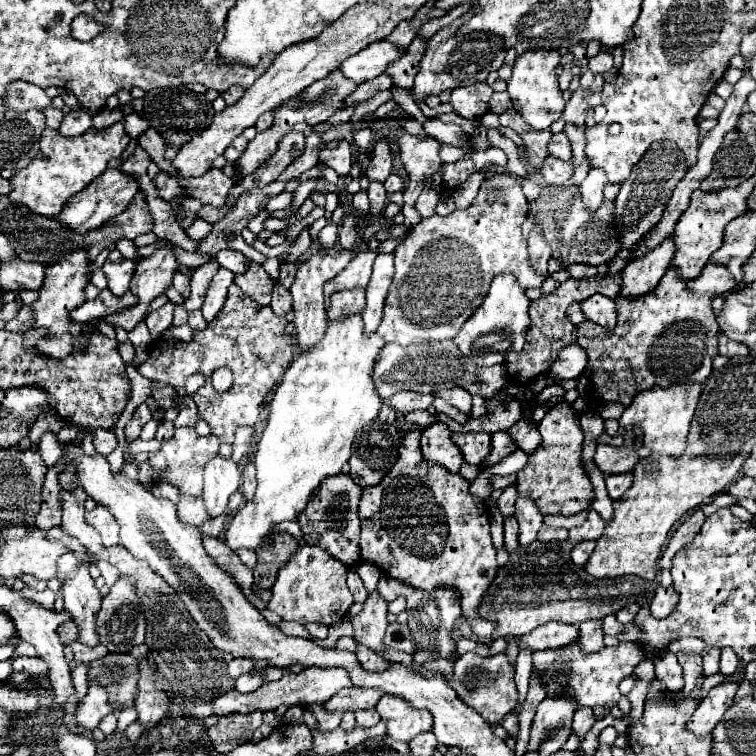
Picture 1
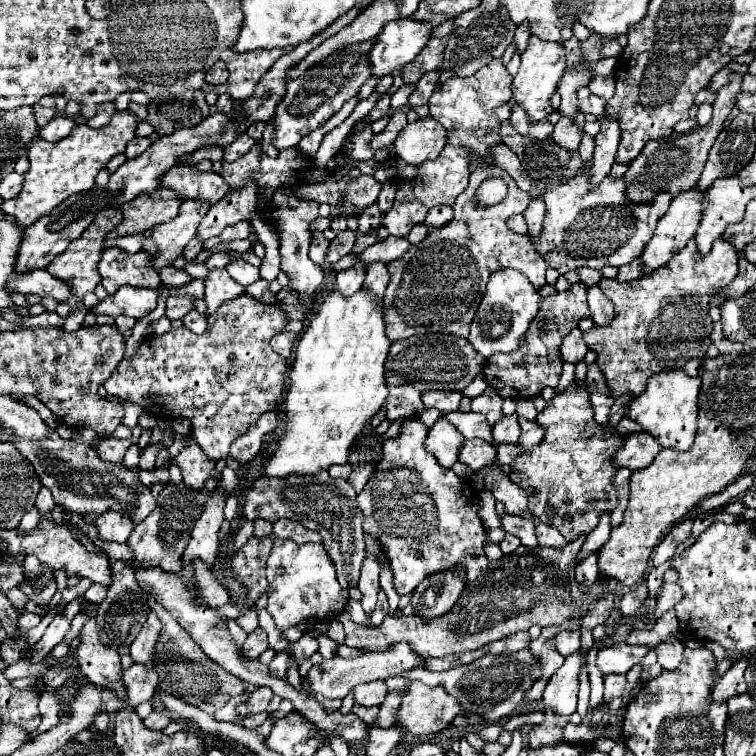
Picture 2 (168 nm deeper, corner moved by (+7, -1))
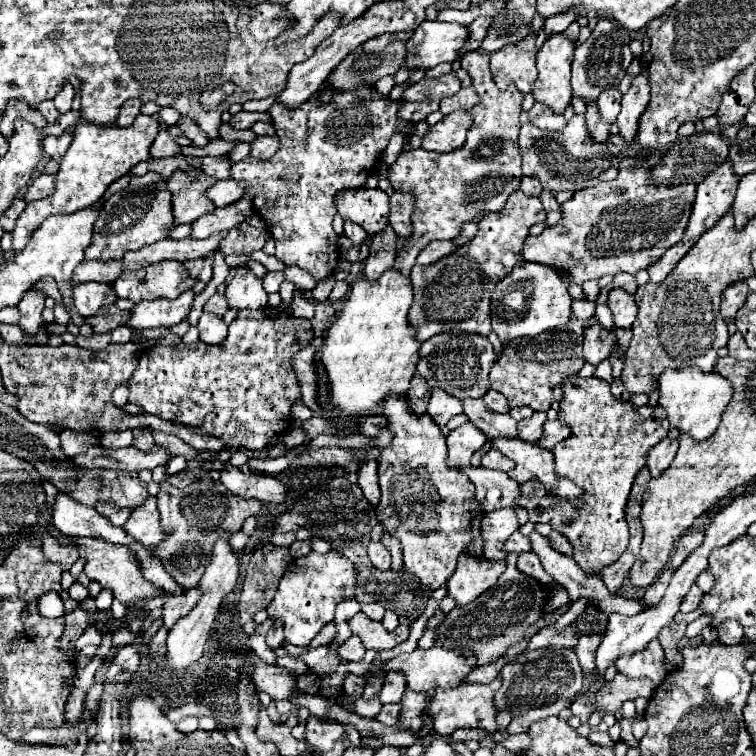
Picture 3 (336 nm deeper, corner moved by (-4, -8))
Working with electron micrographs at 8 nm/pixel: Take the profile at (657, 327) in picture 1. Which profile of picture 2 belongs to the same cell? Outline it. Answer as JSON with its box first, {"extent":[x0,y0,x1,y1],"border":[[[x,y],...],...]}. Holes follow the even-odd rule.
{"extent":[583,239,737,397],"border":[[[691,239],[685,249],[681,249],[667,265],[663,265],[661,269],[655,269],[649,277],[639,277],[625,285],[617,283],[615,279],[603,277],[599,281],[599,289],[615,305],[615,319],[607,327],[591,327],[589,331],[583,333],[583,339],[587,347],[597,353],[595,363],[605,375],[607,389],[611,391],[611,395],[621,397],[629,393],[629,397],[635,397],[645,389],[647,379],[651,375],[673,371],[679,367],[689,377],[697,377],[705,361],[705,353],[711,345],[709,333],[711,333],[713,321],[709,319],[709,301],[721,287],[727,287],[735,275],[737,275],[737,251],[733,249],[733,245],[729,245],[723,239],[717,239],[713,243],[713,249],[705,257],[697,257],[697,247],[695,247],[695,241]]]}

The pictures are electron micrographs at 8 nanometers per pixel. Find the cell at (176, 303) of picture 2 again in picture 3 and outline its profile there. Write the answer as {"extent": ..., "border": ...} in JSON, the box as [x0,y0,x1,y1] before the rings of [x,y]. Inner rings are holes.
{"extent":[204,294,230,316],"border":[[[214,294],[204,304],[204,312],[212,312],[212,314],[218,314],[218,316],[224,316],[228,310],[230,310],[230,306],[228,306],[228,300],[226,300],[224,294]]]}

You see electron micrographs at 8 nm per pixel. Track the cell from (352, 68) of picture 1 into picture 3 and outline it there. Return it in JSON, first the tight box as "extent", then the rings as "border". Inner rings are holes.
{"extent":[406,20,470,70],"border":[[[424,20],[424,24],[414,30],[414,36],[406,44],[406,64],[410,70],[430,70],[442,62],[452,64],[460,60],[468,36],[470,30],[466,26]]]}

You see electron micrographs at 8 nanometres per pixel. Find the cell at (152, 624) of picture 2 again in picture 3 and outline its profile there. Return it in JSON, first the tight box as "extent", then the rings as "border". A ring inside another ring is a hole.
{"extent":[162,586,202,630],"border":[[[200,586],[184,590],[184,594],[180,594],[180,596],[166,596],[164,598],[166,600],[164,602],[164,614],[162,614],[164,626],[170,630],[182,616],[188,616],[190,610],[198,604],[200,596],[202,596]]]}

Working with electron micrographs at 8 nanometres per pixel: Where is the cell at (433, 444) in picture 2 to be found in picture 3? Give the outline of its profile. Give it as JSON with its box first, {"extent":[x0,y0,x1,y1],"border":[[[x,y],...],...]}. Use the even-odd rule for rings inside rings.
{"extent":[446,422,486,468],"border":[[[466,422],[464,426],[452,430],[446,438],[448,442],[448,466],[452,468],[460,468],[460,466],[468,466],[470,458],[476,450],[480,450],[486,444],[486,436],[484,432],[480,432],[480,428],[476,428],[472,422]]]}

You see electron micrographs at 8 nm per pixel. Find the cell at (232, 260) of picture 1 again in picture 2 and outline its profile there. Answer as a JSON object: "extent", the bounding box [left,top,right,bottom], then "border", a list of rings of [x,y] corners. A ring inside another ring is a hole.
{"extent":[225,259,259,287],"border":[[[231,259],[231,263],[225,269],[243,287],[247,287],[253,281],[259,279],[259,269],[255,265],[251,265],[251,263],[247,263],[245,259]]]}

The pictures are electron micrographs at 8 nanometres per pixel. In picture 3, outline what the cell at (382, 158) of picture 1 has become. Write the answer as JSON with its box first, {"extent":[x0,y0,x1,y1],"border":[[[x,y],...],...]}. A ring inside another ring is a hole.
{"extent":[336,188,388,236],"border":[[[380,188],[344,190],[336,196],[336,208],[344,220],[356,222],[370,236],[388,226],[388,196]]]}

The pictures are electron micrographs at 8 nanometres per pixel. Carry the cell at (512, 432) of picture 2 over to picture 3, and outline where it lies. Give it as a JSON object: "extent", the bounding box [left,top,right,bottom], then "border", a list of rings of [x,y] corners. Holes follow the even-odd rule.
{"extent":[518,412,546,444],"border":[[[534,412],[532,418],[526,418],[526,420],[520,420],[518,422],[518,428],[520,428],[520,438],[524,442],[530,442],[530,444],[536,444],[542,436],[542,426],[546,422],[546,412]]]}

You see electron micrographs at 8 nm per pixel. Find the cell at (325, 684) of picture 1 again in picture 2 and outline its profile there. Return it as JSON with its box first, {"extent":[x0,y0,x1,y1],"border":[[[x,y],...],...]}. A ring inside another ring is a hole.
{"extent":[305,643,423,699],"border":[[[397,643],[393,647],[393,651],[385,651],[385,653],[365,651],[363,655],[353,657],[353,659],[341,659],[341,657],[325,659],[321,665],[313,665],[309,669],[309,673],[305,675],[305,681],[309,683],[311,695],[321,693],[327,699],[335,699],[335,697],[343,699],[355,685],[363,685],[363,683],[369,683],[375,679],[385,679],[391,675],[403,675],[403,671],[407,671],[411,667],[423,667],[423,657],[413,655],[413,651],[409,649],[407,643]]]}

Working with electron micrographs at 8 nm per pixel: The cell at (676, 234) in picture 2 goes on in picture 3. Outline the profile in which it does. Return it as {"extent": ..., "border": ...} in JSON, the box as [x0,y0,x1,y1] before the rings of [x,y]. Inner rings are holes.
{"extent":[684,160,740,240],"border":[[[726,160],[698,184],[694,210],[684,232],[684,240],[700,238],[708,228],[716,224],[716,220],[720,220],[720,216],[724,216],[724,212],[730,210],[738,182],[740,178],[734,172],[732,162]]]}

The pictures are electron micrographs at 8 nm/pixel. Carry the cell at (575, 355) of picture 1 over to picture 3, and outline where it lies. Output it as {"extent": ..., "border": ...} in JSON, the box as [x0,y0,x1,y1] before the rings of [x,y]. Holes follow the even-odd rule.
{"extent":[584,320,616,364],"border":[[[598,320],[584,328],[584,360],[590,364],[600,364],[610,358],[612,348],[616,346],[616,334],[602,328]]]}

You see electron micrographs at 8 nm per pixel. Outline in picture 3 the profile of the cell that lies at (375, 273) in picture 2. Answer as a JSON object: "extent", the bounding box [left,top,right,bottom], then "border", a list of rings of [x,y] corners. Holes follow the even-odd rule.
{"extent":[388,50,522,272],"border":[[[482,50],[468,52],[462,56],[462,68],[470,72],[472,76],[472,86],[480,94],[480,104],[470,110],[470,116],[474,120],[467,132],[466,146],[452,152],[452,154],[434,154],[426,150],[404,150],[398,156],[398,162],[390,166],[388,180],[394,186],[394,190],[400,192],[412,192],[416,196],[416,208],[414,208],[414,234],[408,238],[402,248],[398,250],[398,258],[394,262],[394,268],[400,272],[410,272],[410,268],[416,264],[418,252],[430,244],[432,240],[452,240],[460,234],[460,226],[464,222],[480,222],[484,214],[490,212],[500,212],[512,192],[520,188],[522,180],[522,156],[520,156],[520,146],[518,146],[518,136],[520,136],[520,112],[522,112],[522,96],[516,92],[516,88],[508,88],[500,92],[490,76],[488,70],[488,54]]]}

